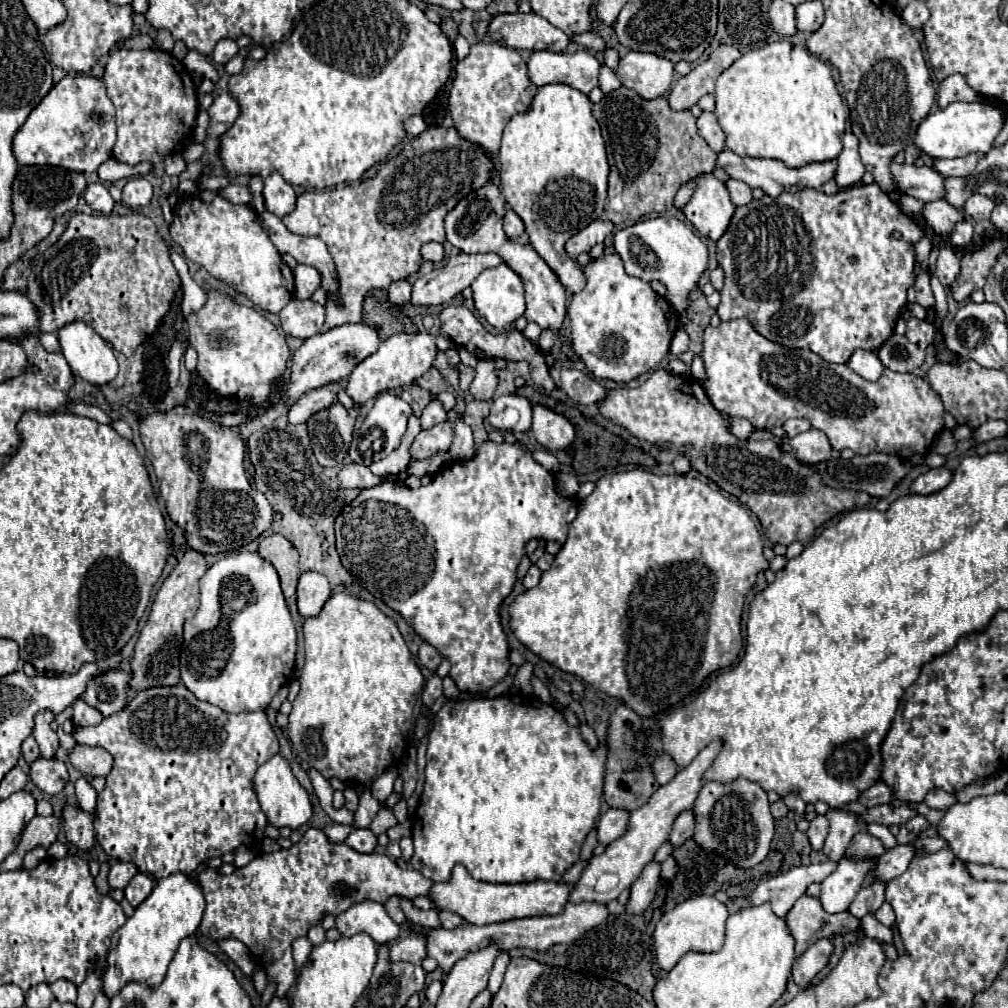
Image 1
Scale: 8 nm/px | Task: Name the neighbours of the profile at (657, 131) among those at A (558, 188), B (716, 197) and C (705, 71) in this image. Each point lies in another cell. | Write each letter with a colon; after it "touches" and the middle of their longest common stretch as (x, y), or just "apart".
A: touches (606, 157)
B: touches (701, 174)
C: touches (672, 108)

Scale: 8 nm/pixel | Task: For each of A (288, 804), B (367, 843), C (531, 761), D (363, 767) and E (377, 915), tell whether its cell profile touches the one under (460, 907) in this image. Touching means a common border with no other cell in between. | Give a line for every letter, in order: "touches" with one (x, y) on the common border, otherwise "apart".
A: apart
B: apart
C: touches (490, 882)
D: apart
E: apart

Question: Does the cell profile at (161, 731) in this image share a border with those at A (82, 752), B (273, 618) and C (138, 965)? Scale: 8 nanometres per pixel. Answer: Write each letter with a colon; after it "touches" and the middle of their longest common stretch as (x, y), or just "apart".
A: touches (105, 750)
B: touches (214, 704)
C: touches (171, 873)

